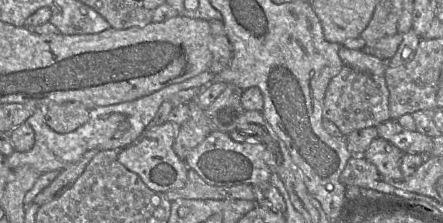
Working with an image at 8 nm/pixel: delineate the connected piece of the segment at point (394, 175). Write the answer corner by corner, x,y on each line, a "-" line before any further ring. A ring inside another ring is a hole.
377,137
363,153
363,157
377,168
382,178
389,182
402,181
401,160
404,153
389,141

